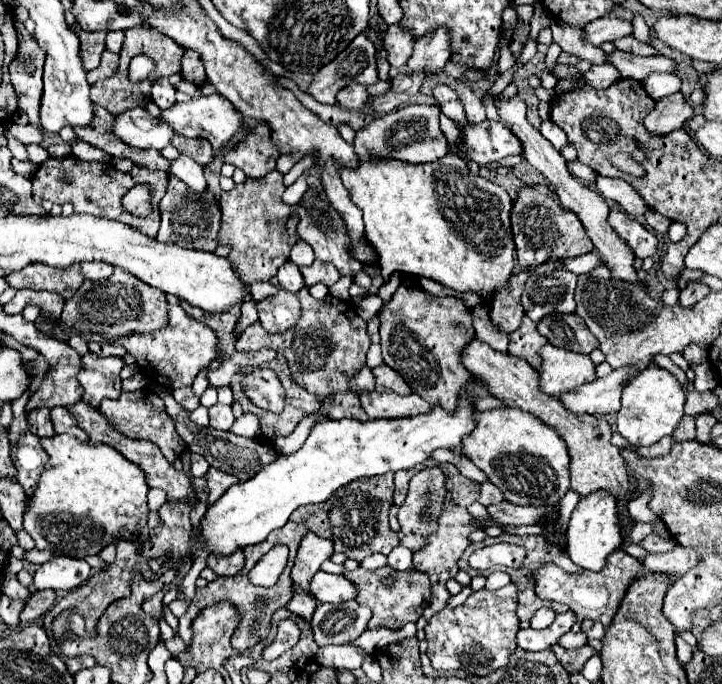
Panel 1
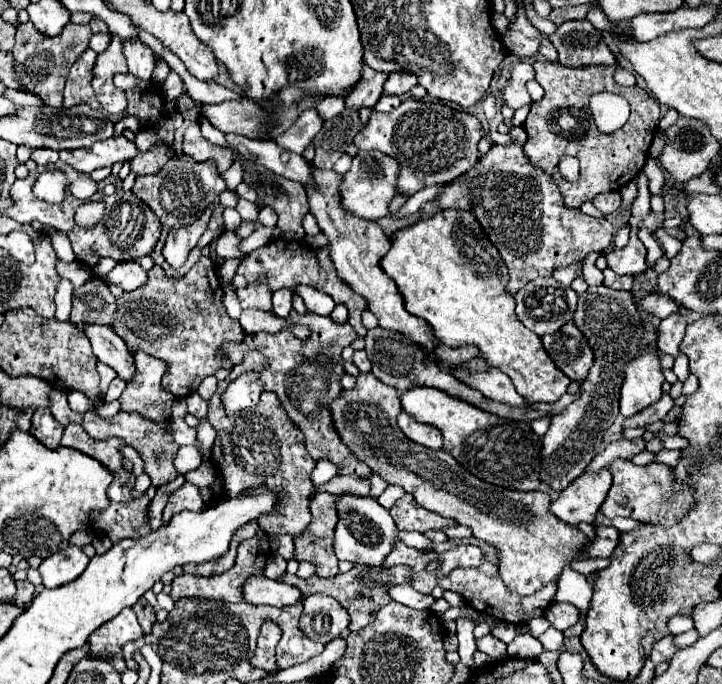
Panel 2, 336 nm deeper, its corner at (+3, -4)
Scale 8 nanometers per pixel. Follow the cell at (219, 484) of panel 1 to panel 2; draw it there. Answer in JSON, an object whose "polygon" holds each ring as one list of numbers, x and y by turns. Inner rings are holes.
{"polygon":[[184,483,174,495,170,495,168,499,168,505,164,509,164,515,162,515,162,523,166,525,172,515,176,513,182,513,182,511,202,511,204,503,202,503,202,497,200,497,200,491,198,487,194,487,192,483]]}

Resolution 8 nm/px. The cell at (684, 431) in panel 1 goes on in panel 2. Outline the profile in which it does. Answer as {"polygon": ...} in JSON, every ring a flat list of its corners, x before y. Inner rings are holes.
{"polygon":[[644,439,614,441,592,459,592,463,588,465,588,471,600,471,602,467,608,467,614,459,632,459,632,455,636,455,640,451,644,451]]}

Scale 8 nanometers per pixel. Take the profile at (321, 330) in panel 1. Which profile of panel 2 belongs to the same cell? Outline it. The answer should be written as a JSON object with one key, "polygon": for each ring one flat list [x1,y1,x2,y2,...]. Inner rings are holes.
{"polygon":[[293,309,286,321,288,326,292,323,308,325,312,335,306,341,296,339,290,333,290,329,284,329,284,331,275,334,258,333,258,335,246,335,241,343,227,342,224,345,226,355,230,357,230,361,234,365,238,365,238,363,244,361,246,351,250,351,250,349,260,351,268,360,268,362,264,362,266,375,262,375,262,383,260,385,278,395,278,399,282,401,288,417,304,433,304,437,306,437,304,443,306,443,306,449,310,451,310,457,314,461,330,459,334,465,340,467,340,475,358,475,362,479,370,479,372,471,350,453,350,449,340,441,340,437,334,431,332,421,330,421,330,403,342,391,338,379,344,375,344,369,338,367,338,359,340,359,342,349,346,345,352,345,352,341,356,339,356,333,352,331,352,327,348,323,338,325,332,319,320,317,316,313,298,315]]}

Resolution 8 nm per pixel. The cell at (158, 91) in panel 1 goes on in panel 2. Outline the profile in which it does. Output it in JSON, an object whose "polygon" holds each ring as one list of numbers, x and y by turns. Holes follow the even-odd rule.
{"polygon":[[122,43,122,53,128,63,128,71,144,81,150,81,152,69,156,65,154,53,144,43]]}

